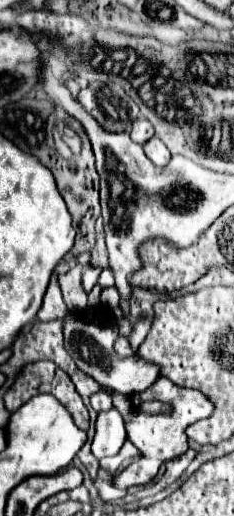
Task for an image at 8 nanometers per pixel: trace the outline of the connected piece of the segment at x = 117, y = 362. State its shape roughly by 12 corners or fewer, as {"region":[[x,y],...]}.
{"region":[[65,316],[79,370],[121,394],[141,394],[159,364],[113,350],[113,324]]}

